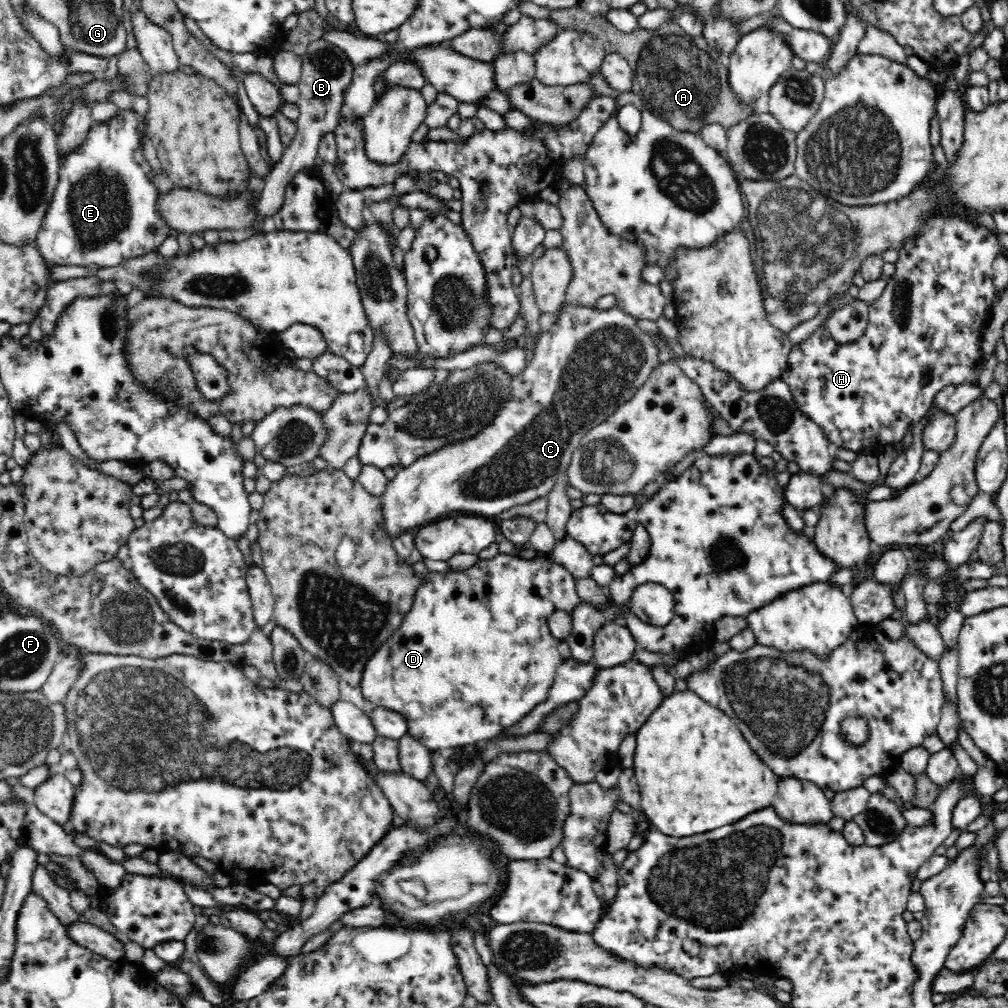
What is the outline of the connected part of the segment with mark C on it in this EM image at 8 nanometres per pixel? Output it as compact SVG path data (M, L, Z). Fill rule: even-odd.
M564 301L559 310L556 320L552 322L552 325L548 330L540 333L536 340L538 346L536 346L536 354L534 354L534 362L530 365L528 370L524 369L524 372L518 373L514 380L512 380L512 396L506 404L500 406L500 412L496 414L496 418L492 420L490 426L486 426L484 430L480 430L476 436L472 438L463 439L462 442L456 442L452 446L444 446L440 450L436 450L434 454L430 456L424 456L424 458L418 458L414 464L406 466L406 468L400 468L396 473L396 476L387 482L385 491L380 495L382 519L385 520L385 532L389 535L392 541L399 538L404 534L414 534L417 530L425 525L439 521L438 516L448 516L452 512L462 512L464 517L470 515L471 517L485 517L496 516L500 514L502 510L508 510L516 504L526 504L528 500L534 500L534 498L540 498L544 494L548 494L550 489L556 485L558 478L566 477L567 466L571 461L574 451L578 448L582 437L591 429L594 428L600 422L604 422L610 414L612 414L618 406L630 400L634 396L634 393L642 386L642 383L649 376L650 371L657 368L660 365L660 352L657 351L657 347L653 345L652 338L649 334L644 334L642 330L638 330L634 326L634 320L630 315L626 315L624 311L620 311L620 308L614 306L610 310L596 310L595 307L587 307L574 305L570 301Z

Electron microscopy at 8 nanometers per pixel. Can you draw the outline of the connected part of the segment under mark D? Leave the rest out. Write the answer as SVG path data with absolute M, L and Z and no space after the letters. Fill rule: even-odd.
M498 554L498 557L491 560L480 559L474 566L465 570L449 572L427 570L421 576L422 584L418 586L418 592L413 596L413 605L405 614L404 622L391 634L391 637L383 642L374 656L366 662L358 687L362 696L370 704L401 714L407 724L407 734L414 738L418 744L424 746L431 753L446 754L447 751L454 748L466 747L470 744L474 745L478 741L495 738L498 733L516 724L537 704L547 699L557 668L563 662L563 658L558 652L558 641L548 629L546 618L555 610L572 611L581 601L581 598L576 591L577 582L574 576L570 575L568 570L560 564L549 559L546 560L546 558L530 560L518 556Z

